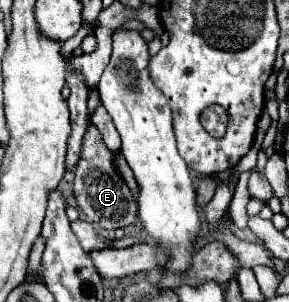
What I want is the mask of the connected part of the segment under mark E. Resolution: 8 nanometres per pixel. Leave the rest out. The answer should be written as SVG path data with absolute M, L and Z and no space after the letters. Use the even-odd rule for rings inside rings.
M89 125L89 129L83 137L81 159L77 163L77 173L75 173L75 199L79 203L79 209L87 215L87 221L105 231L129 227L137 219L137 203L133 201L131 189L121 179L113 159L115 157L105 147L101 133L95 129L95 125Z

